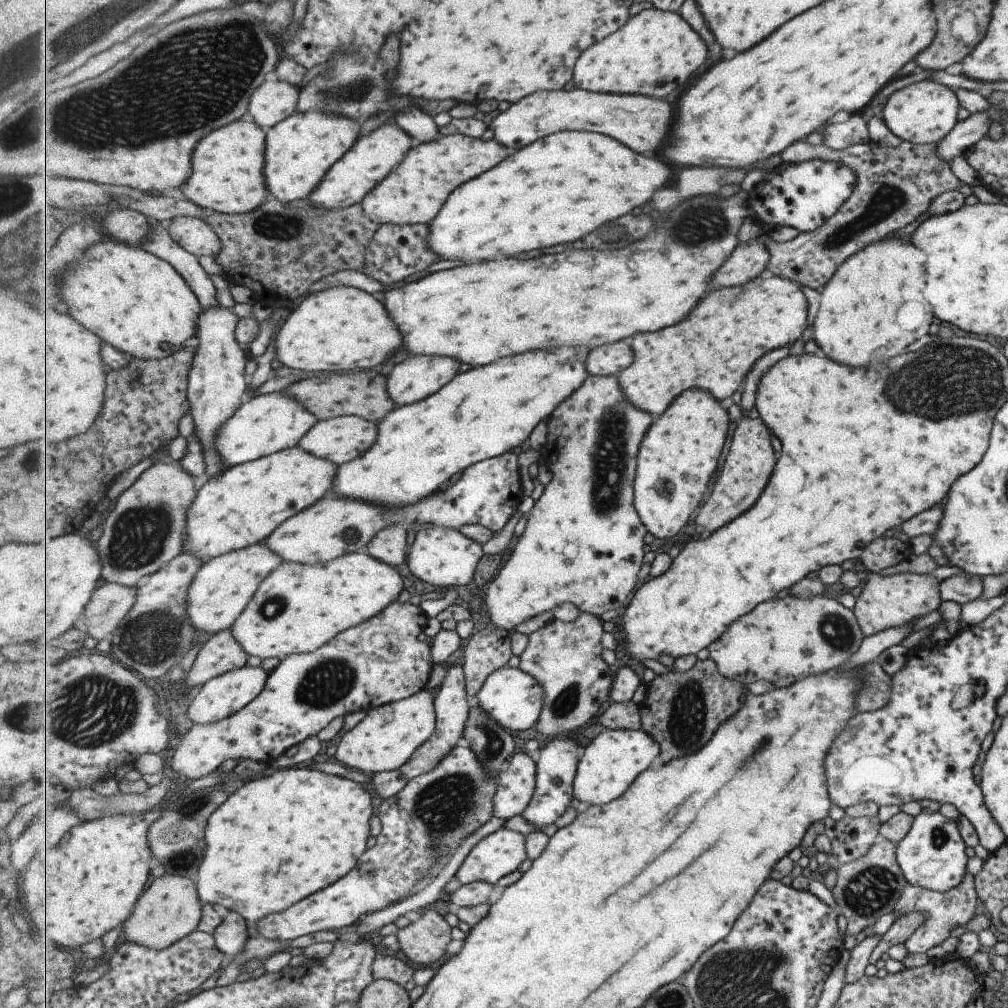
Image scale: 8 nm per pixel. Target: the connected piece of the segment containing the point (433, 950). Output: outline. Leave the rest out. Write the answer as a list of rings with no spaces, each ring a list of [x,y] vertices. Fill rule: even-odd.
[[[425,910],[419,919],[399,929],[396,934],[400,950],[413,964],[438,966],[447,958],[451,924],[437,910]]]

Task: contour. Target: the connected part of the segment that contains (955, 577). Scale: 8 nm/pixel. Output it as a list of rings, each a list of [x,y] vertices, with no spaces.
[[[956,570],[950,577],[941,579],[938,590],[942,601],[953,601],[963,606],[979,598],[982,582],[977,575]]]

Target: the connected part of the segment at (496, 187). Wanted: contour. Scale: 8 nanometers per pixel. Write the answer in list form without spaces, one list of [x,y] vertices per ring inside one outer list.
[[[559,132],[559,134],[550,134],[545,138],[535,141],[529,146],[525,146],[519,152],[513,151],[513,156],[509,156],[507,160],[503,160],[499,166],[495,166],[493,170],[489,170],[487,174],[481,174],[479,178],[474,178],[469,182],[459,186],[457,190],[449,198],[447,198],[447,206],[443,206],[443,210],[439,212],[439,216],[435,218],[435,222],[430,224],[431,236],[429,236],[429,250],[433,250],[439,258],[443,260],[455,260],[455,262],[463,262],[463,264],[471,264],[471,262],[487,262],[487,260],[503,260],[509,256],[517,256],[523,252],[535,252],[535,250],[547,250],[553,248],[561,242],[575,242],[579,238],[585,238],[587,234],[595,232],[597,228],[601,228],[603,224],[607,224],[609,220],[615,220],[627,212],[631,212],[637,206],[643,206],[645,202],[651,202],[653,194],[663,188],[663,184],[669,180],[671,170],[669,166],[661,164],[661,160],[657,158],[647,158],[643,154],[633,152],[631,148],[623,146],[621,142],[617,142],[615,138],[609,138],[605,134],[591,134],[591,132]]]

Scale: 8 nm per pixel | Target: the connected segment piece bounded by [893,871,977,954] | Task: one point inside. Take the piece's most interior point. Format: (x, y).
(945, 913)

